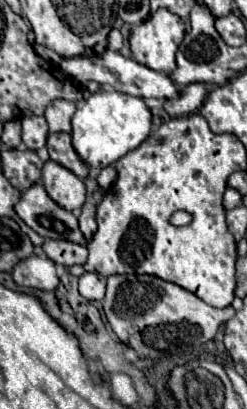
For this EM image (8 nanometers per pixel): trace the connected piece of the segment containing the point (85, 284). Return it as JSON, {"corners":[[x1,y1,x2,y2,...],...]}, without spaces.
{"corners":[[85,272,79,278,79,292,87,300,103,300,103,296,105,296,105,284,107,284,105,276,95,274,95,272]]}

